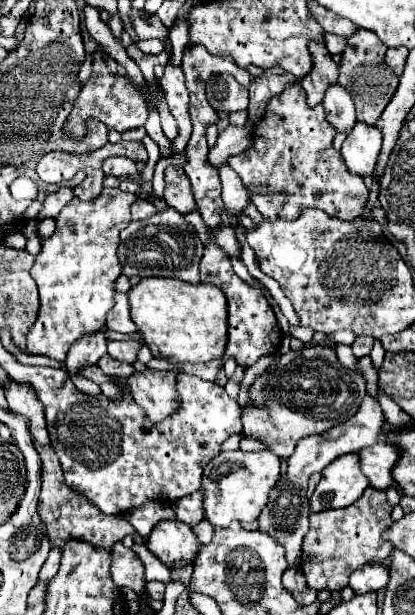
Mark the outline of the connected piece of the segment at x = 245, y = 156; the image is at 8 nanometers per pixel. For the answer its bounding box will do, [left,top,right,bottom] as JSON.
[229,83,367,219]

